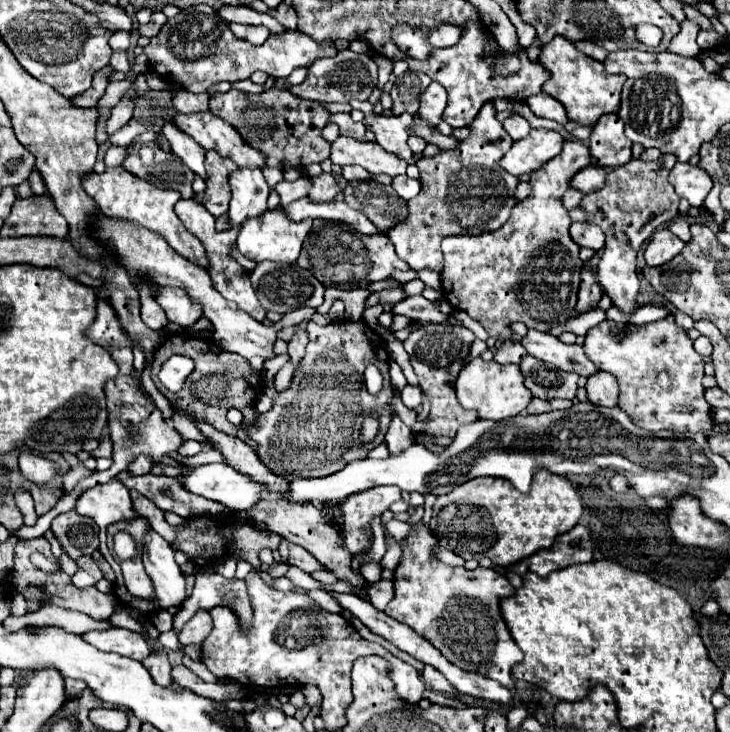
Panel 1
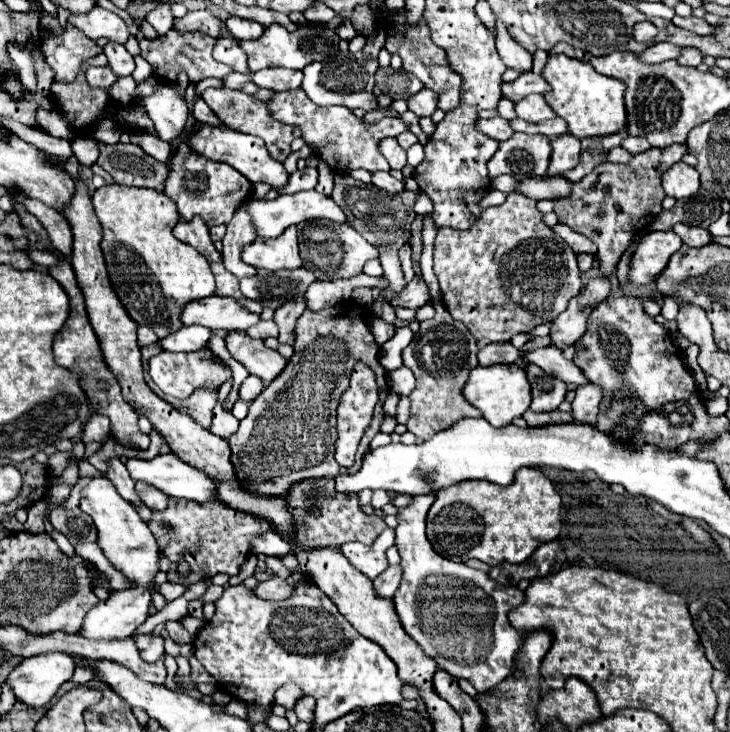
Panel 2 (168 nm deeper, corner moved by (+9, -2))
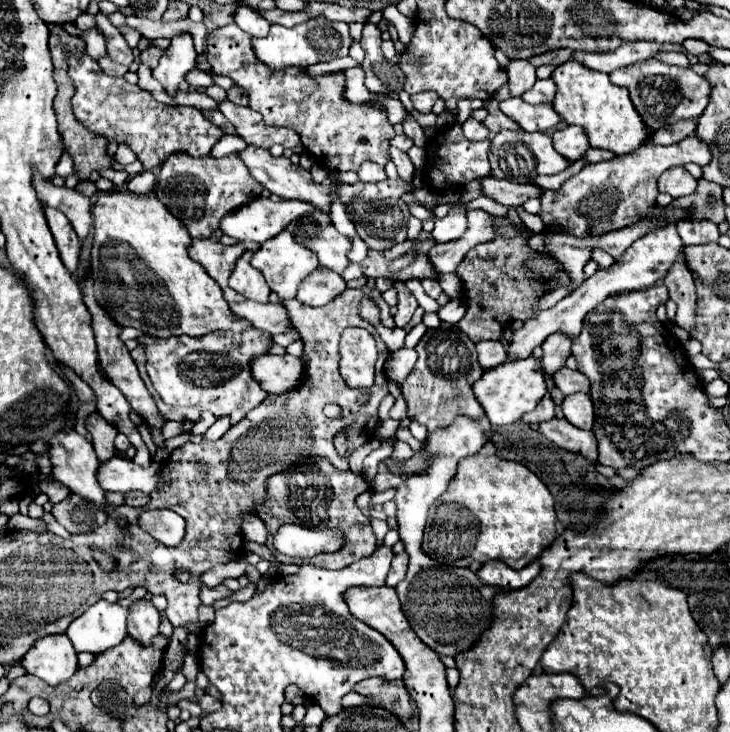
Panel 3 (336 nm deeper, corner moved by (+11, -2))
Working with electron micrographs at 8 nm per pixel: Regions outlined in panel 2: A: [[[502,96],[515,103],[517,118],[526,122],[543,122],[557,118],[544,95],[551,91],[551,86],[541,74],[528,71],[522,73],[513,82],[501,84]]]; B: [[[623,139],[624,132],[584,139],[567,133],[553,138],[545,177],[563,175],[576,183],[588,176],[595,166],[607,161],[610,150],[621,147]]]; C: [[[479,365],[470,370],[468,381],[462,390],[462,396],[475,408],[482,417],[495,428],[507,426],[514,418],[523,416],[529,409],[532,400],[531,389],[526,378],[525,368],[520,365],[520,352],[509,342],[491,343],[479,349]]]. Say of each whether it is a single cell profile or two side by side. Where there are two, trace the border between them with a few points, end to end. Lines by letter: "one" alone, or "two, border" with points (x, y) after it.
A: two, border (543, 95), (533, 92), (514, 102)
B: two, border (581, 139), (579, 159), (576, 165), (562, 174)
C: two, border (519, 363), (499, 364), (479, 365)

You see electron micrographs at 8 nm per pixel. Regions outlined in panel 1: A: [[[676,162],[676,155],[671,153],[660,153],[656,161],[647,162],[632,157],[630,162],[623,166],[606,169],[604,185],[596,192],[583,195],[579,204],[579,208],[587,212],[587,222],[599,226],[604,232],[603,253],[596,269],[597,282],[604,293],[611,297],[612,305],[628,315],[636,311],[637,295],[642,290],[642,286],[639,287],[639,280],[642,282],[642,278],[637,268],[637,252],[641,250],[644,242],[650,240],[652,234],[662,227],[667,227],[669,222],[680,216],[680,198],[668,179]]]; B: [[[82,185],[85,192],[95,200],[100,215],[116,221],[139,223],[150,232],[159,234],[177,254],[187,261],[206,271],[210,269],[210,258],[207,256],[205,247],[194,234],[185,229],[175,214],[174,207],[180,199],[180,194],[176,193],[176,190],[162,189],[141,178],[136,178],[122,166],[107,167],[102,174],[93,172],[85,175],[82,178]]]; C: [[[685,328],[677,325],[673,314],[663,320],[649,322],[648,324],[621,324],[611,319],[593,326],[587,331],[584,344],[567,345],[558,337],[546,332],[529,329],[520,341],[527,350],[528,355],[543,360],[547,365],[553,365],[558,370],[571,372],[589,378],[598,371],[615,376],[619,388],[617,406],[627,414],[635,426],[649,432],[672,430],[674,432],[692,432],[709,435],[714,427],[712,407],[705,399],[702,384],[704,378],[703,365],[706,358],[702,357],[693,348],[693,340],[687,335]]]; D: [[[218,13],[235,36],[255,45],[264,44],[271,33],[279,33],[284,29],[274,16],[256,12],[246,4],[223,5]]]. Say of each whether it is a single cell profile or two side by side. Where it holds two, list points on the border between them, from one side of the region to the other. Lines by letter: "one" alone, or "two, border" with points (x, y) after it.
A: one
B: one
C: two, border (582, 345), (581, 347), (586, 357), (598, 370)
D: two, border (227, 24), (231, 22), (262, 24), (272, 32)

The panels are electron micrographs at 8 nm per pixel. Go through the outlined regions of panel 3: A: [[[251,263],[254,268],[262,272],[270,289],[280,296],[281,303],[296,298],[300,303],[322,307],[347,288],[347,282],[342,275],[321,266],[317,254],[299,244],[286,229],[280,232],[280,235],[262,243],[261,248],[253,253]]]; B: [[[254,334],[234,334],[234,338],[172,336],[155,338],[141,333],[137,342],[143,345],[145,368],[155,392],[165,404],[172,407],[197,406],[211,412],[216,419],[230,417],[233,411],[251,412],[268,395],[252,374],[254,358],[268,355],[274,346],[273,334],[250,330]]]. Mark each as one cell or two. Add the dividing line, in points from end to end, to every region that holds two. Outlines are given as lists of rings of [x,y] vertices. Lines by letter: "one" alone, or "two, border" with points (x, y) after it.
A: two, border (320, 266), (313, 270), (298, 285), (295, 297)
B: one

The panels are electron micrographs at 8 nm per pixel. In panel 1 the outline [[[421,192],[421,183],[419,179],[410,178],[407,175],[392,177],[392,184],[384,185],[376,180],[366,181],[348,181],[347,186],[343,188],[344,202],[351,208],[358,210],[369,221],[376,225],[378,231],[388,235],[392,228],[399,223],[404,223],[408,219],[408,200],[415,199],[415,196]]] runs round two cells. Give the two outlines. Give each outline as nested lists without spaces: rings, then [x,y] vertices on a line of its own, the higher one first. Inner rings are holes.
[[[407,175],[392,177],[392,184],[390,185],[392,190],[395,190],[395,193],[406,201],[415,199],[415,196],[421,192],[420,180],[414,180]]]
[[[372,179],[348,181],[342,193],[344,202],[365,214],[382,234],[388,235],[395,225],[408,219],[408,201],[400,198],[391,185],[380,184]]]

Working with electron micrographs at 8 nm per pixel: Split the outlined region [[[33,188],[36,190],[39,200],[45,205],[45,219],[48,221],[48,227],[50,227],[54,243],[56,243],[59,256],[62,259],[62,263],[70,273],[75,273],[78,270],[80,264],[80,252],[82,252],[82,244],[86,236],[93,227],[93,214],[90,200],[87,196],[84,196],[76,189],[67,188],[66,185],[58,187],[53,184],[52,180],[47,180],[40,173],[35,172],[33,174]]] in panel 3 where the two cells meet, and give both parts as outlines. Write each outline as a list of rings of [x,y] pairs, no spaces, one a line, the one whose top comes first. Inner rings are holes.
[[[40,173],[33,174],[33,188],[45,206],[57,208],[68,217],[80,241],[83,241],[93,227],[90,200],[76,189],[66,185],[58,187]]]
[[[45,206],[44,213],[62,263],[74,274],[80,264],[81,241],[64,213],[50,206]]]

